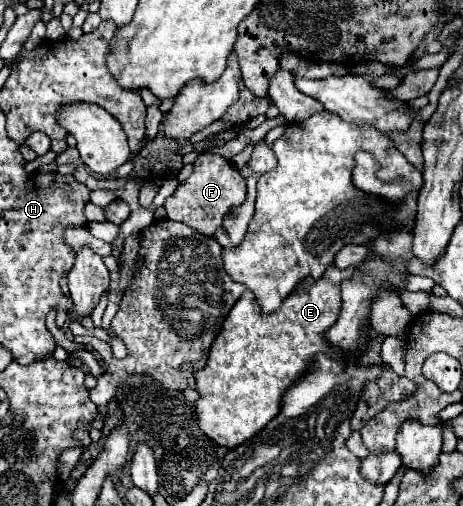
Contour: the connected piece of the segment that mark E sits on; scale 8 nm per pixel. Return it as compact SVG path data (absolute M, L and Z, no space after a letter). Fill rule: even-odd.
M328 267L322 279L304 279L286 299L284 303L272 313L272 315L262 315L256 303L256 297L246 291L228 317L224 319L222 329L218 331L210 351L208 351L208 361L204 369L196 371L196 391L200 393L200 399L196 401L196 413L198 413L198 427L208 435L212 441L216 441L222 447L234 449L242 445L246 439L254 437L262 427L272 421L278 415L280 399L284 391L304 375L308 369L312 357L318 351L332 353L332 347L326 343L324 333L336 323L340 315L340 281L344 281L348 275L354 273L354 267L348 267L340 271L338 267Z

